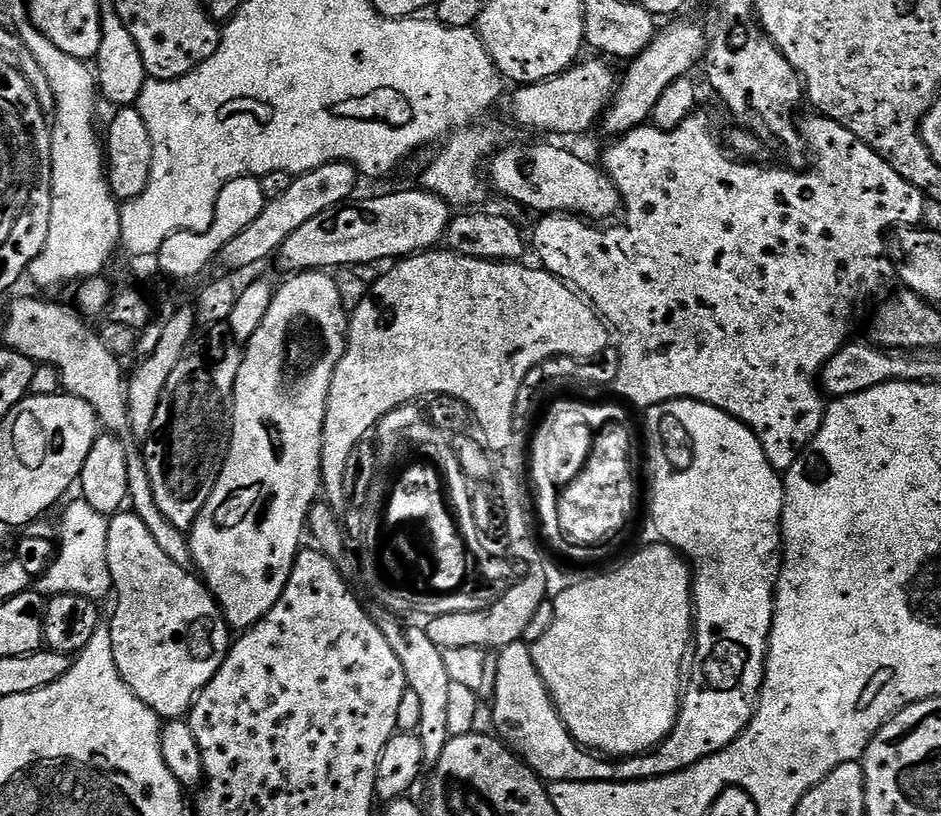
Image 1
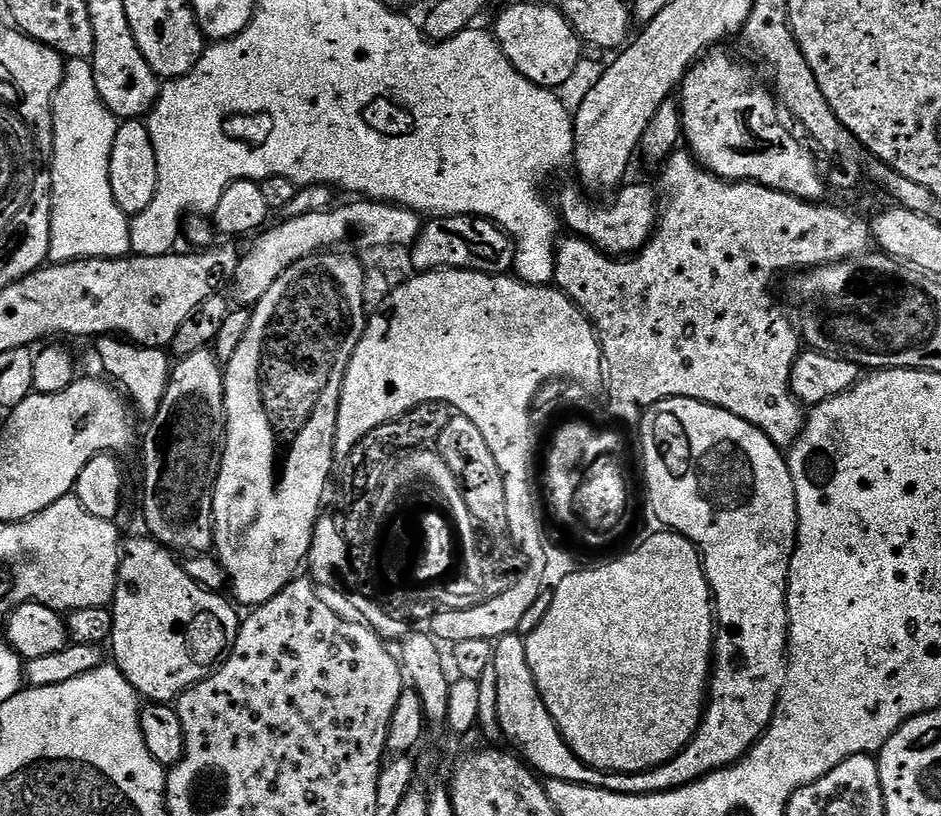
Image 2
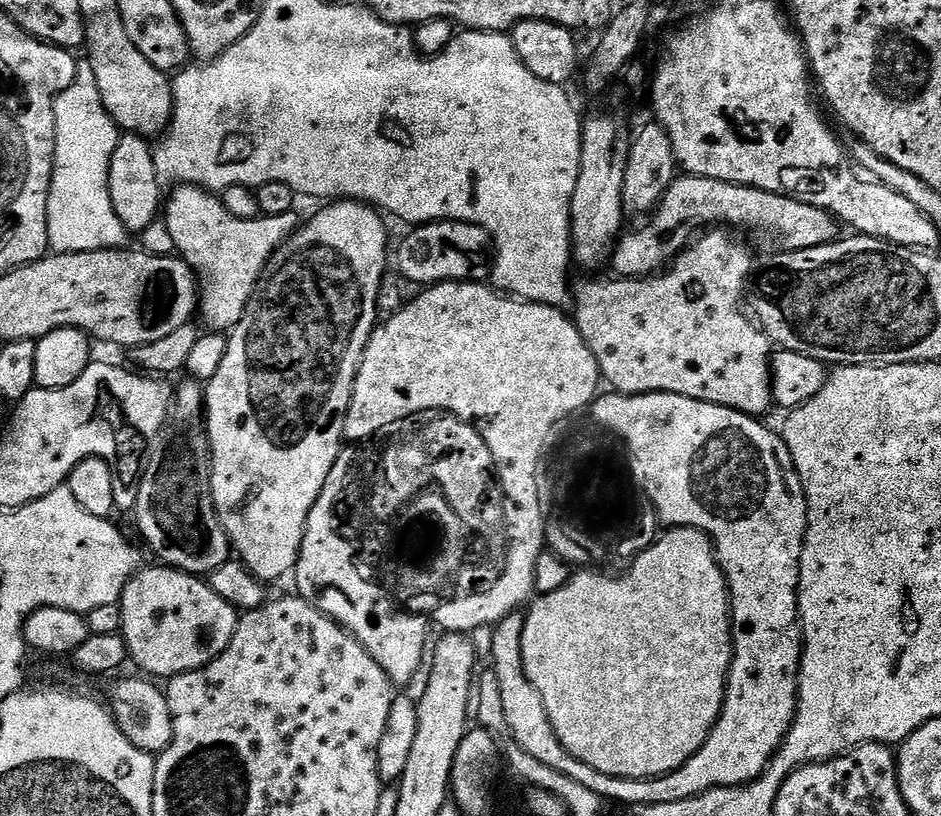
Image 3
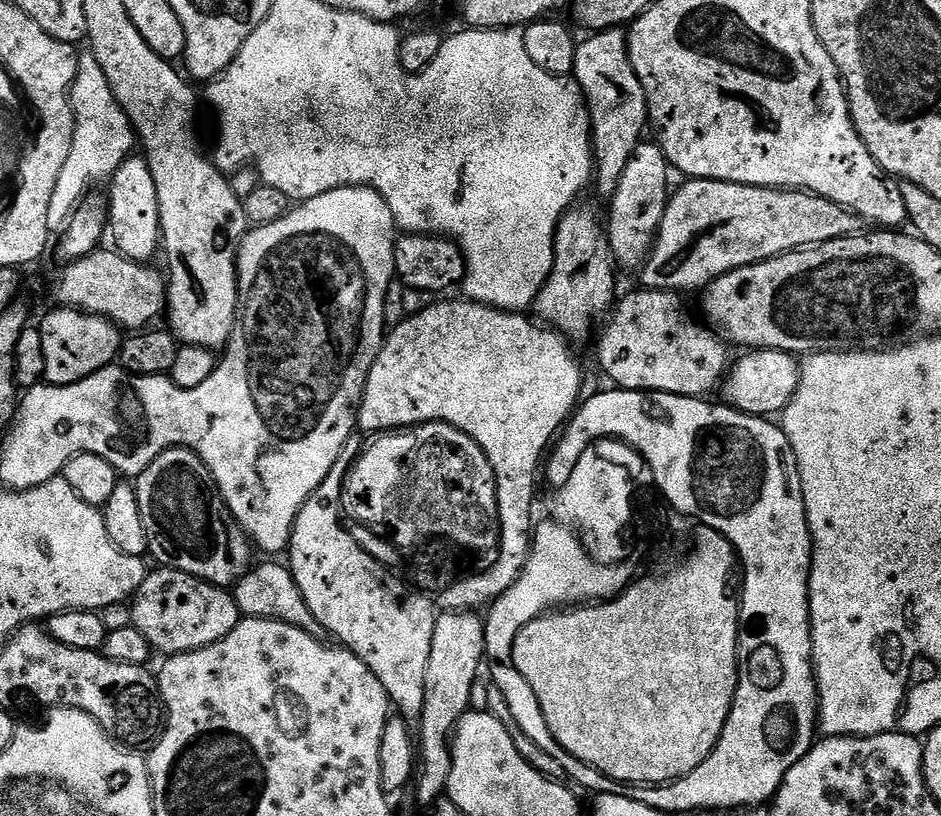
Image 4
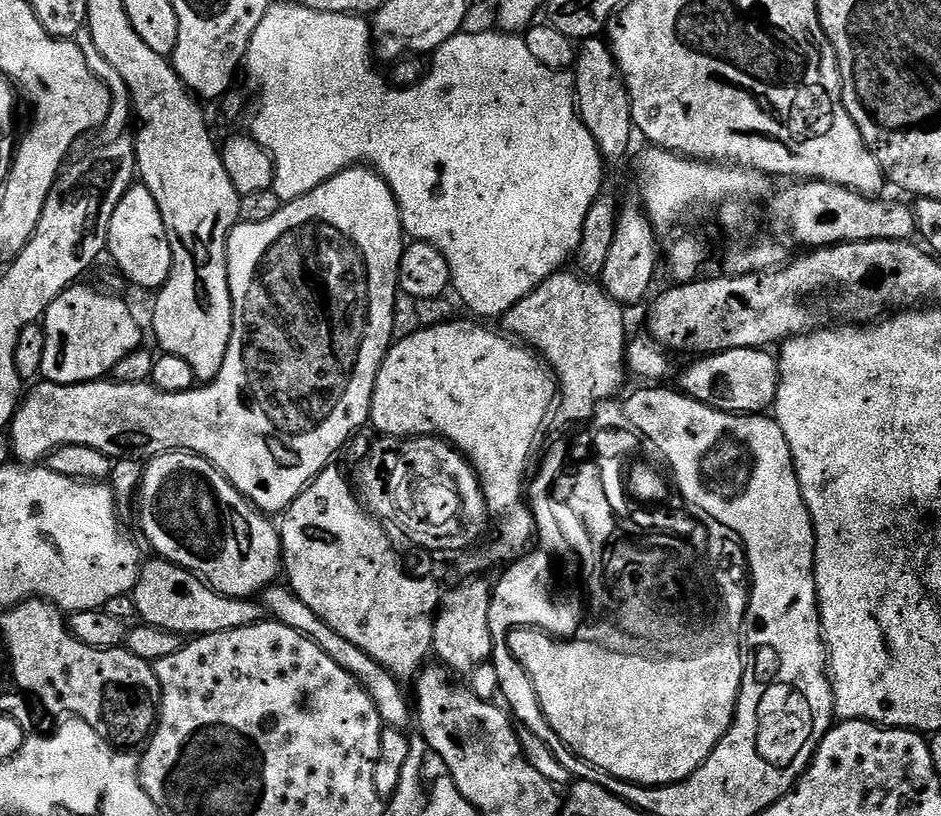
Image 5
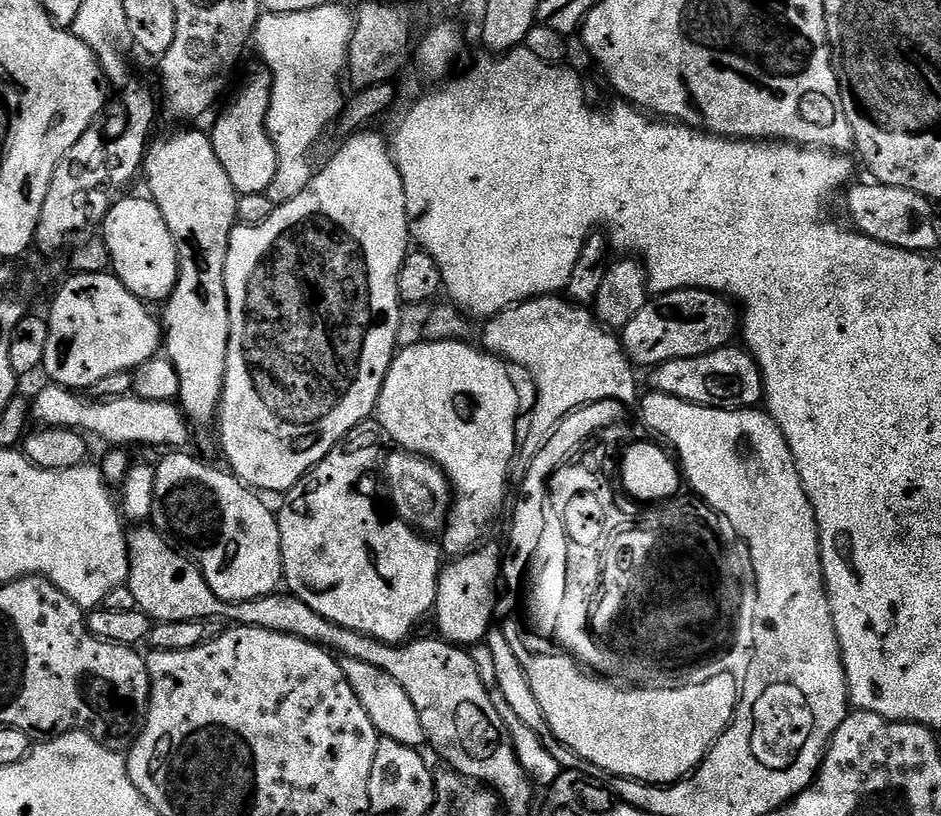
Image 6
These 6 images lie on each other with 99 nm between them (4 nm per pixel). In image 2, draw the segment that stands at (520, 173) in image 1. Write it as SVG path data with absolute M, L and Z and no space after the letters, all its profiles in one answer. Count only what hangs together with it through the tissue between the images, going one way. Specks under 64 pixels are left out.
M625 183L623 187L615 193L616 201L612 205L595 204L593 197L585 192L583 187L564 188L560 192L560 204L558 203L558 215L562 221L563 227L568 228L569 233L577 237L590 241L593 246L613 258L627 258L640 251L649 240L652 239L652 233L655 232L658 223L658 196L655 191L651 192L644 184Z

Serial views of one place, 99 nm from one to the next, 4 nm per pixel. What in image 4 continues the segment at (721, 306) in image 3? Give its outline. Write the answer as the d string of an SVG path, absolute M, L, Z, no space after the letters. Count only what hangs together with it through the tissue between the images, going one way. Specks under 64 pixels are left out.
M639 291L630 293L624 301L621 299L611 309L607 317L608 325L601 332L599 329L595 344L597 343L596 360L600 363L601 370L613 380L611 383L615 387L622 388L625 392L665 392L697 398L707 397L707 392L716 392L730 368L729 345L703 325L695 325L688 318L688 312L680 301L683 299L677 293Z

